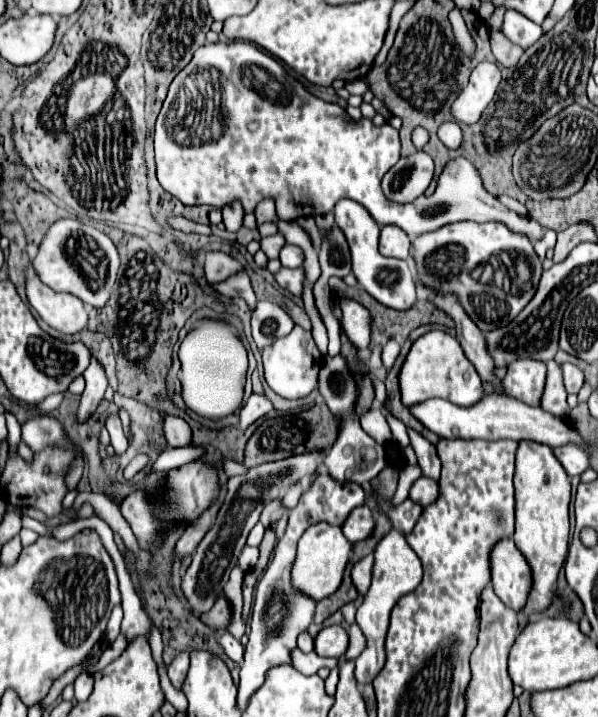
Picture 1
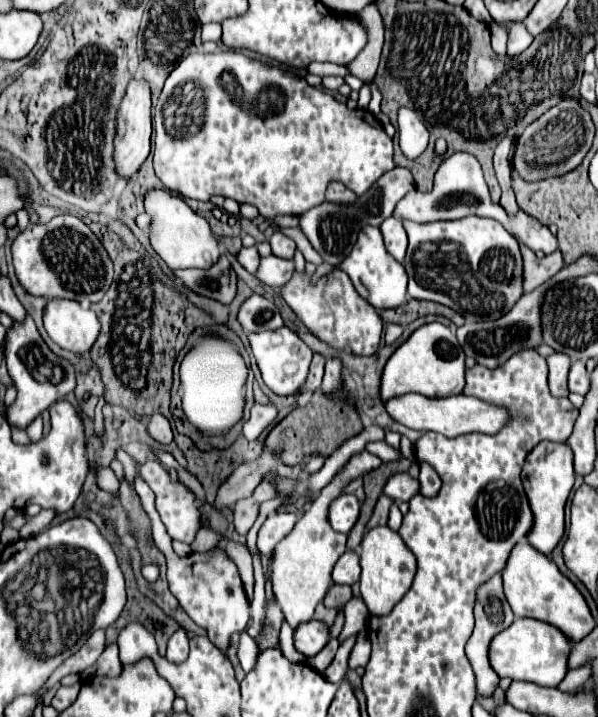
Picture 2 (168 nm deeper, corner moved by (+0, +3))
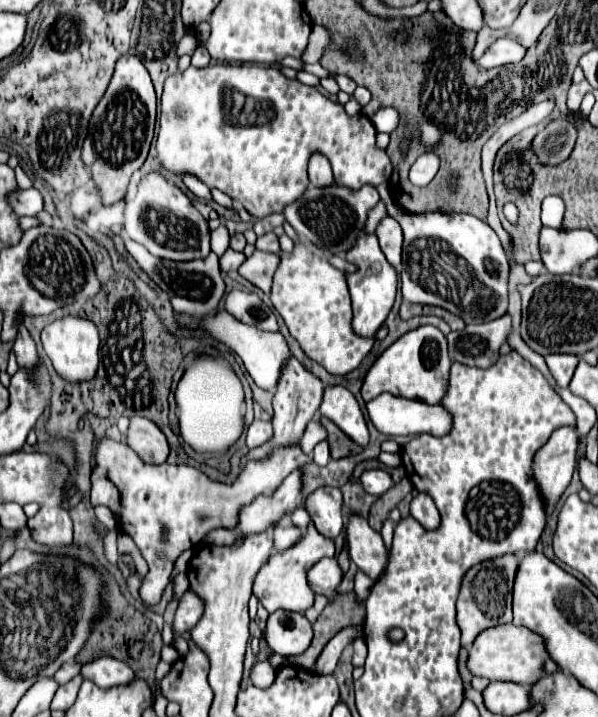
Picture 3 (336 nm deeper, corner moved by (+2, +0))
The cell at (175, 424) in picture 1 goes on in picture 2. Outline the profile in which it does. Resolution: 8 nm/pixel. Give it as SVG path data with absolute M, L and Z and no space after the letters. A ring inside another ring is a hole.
M155 413L155 415L149 417L147 433L149 433L157 443L161 443L161 445L169 445L169 443L173 441L171 425L169 425L169 421L167 421L163 415L159 415L159 413Z

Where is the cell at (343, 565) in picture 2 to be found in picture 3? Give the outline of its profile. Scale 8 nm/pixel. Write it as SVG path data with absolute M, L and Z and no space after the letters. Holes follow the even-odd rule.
M323 558L311 568L309 574L309 582L315 594L323 594L327 598L331 598L337 592L341 580L343 580L343 570L337 558Z

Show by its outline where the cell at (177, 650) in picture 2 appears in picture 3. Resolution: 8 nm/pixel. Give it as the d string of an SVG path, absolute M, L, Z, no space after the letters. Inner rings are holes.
M187 590L183 594L183 598L179 600L175 618L173 618L173 640L175 636L181 636L183 632L189 632L201 618L203 614L203 602L199 602L199 598L195 598L195 594L191 590Z

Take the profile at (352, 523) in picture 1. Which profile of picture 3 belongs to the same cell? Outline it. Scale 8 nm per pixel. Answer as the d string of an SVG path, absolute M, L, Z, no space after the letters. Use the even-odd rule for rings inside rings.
M317 488L305 502L305 508L323 536L335 538L341 534L343 522L343 494L339 488Z

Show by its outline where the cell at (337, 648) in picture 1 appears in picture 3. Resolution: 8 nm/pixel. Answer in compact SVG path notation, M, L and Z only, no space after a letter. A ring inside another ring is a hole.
M273 612L265 626L267 644L279 656L303 654L313 640L313 626L303 614Z

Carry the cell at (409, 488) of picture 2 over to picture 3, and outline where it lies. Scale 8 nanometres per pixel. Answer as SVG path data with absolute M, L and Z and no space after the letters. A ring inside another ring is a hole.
M367 470L367 472L363 472L361 484L363 484L365 492L369 492L373 496L381 496L389 488L393 488L393 480L385 470Z

